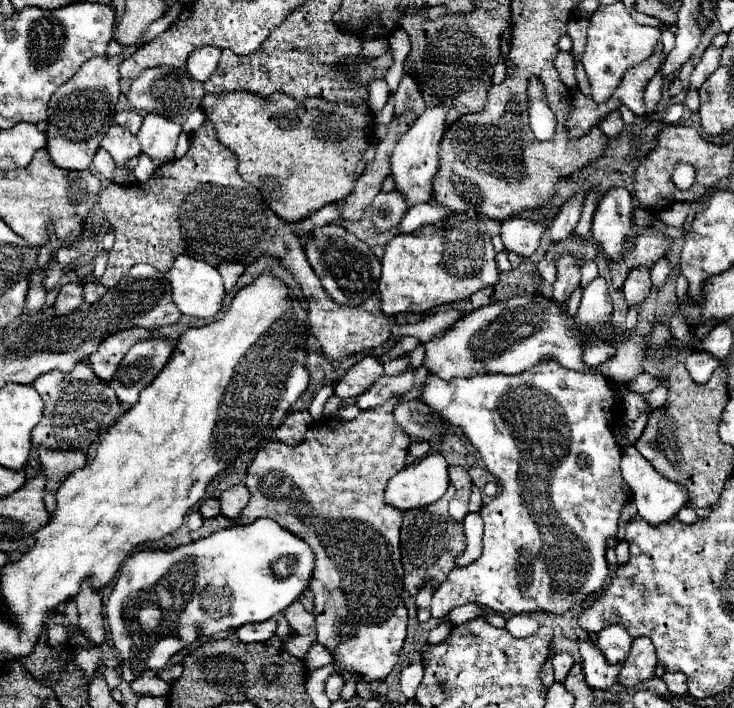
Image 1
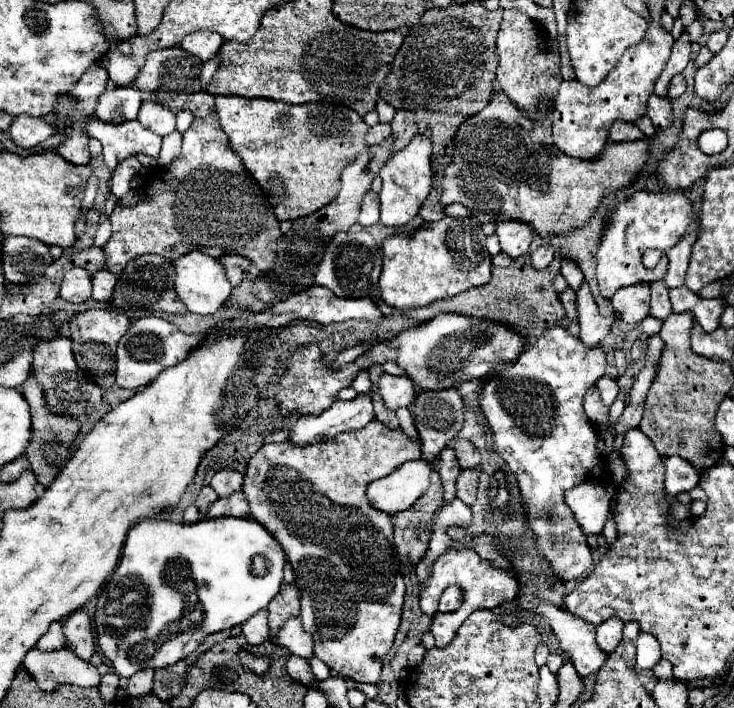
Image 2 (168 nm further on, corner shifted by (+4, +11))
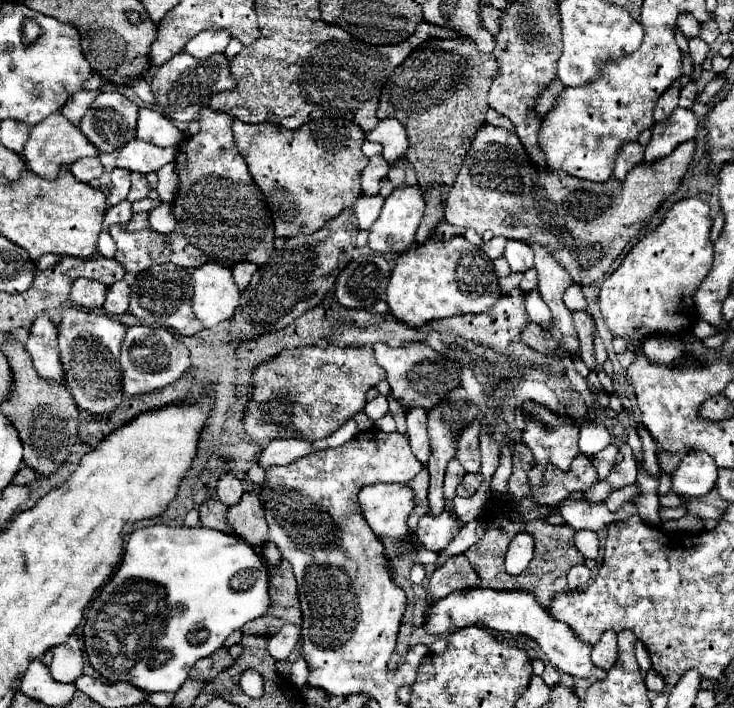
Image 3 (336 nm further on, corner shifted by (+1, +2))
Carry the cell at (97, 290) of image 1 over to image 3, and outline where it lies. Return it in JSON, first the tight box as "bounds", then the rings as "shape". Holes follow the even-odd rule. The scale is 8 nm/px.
{"bounds":[105,282,129,316],"shape":[[[117,282],[117,284],[111,284],[109,286],[109,292],[107,292],[107,300],[105,300],[105,312],[115,316],[115,314],[127,314],[129,312],[129,286],[127,282]]]}

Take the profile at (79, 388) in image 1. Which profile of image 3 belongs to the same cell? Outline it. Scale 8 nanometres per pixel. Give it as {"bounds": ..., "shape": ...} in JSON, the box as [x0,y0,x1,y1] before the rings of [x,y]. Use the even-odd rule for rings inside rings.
{"bounds":[25,312,65,382],"shape":[[[47,312],[35,316],[25,348],[33,356],[33,364],[43,378],[57,378],[57,382],[65,382],[57,350],[57,326]]]}

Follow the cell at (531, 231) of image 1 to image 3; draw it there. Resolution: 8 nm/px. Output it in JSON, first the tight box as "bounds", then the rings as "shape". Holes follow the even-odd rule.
{"bounds":[505,240,533,272],"shape":[[[509,240],[505,246],[505,258],[513,272],[525,272],[525,270],[533,268],[533,250],[529,250],[529,246],[525,246],[525,242]]]}

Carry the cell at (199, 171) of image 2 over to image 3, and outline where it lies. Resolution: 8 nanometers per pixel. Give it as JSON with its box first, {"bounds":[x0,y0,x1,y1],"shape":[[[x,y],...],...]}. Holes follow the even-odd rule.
{"bounds":[109,108,273,272],"shape":[[[205,108],[199,116],[199,134],[185,138],[175,154],[175,164],[179,168],[179,190],[177,198],[173,202],[173,212],[177,218],[177,228],[167,234],[169,242],[163,242],[165,236],[155,230],[141,230],[141,232],[125,232],[123,226],[115,224],[109,228],[113,240],[117,242],[117,262],[125,266],[127,272],[141,272],[153,264],[177,264],[183,268],[197,268],[211,262],[219,262],[221,266],[233,266],[237,262],[253,262],[257,266],[263,266],[267,258],[273,252],[273,218],[267,210],[265,198],[255,184],[255,180],[249,174],[245,158],[239,154],[235,136],[231,130],[233,118],[225,112],[215,112],[211,108]]]}

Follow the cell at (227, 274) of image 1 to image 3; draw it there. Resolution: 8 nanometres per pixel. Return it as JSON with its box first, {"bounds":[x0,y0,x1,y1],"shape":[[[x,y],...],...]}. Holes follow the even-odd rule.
{"bounds":[231,262,257,290],"shape":[[[239,262],[231,270],[233,270],[233,278],[235,278],[237,288],[245,290],[247,284],[249,284],[249,280],[251,280],[251,276],[253,276],[253,272],[257,270],[257,266],[253,262]]]}

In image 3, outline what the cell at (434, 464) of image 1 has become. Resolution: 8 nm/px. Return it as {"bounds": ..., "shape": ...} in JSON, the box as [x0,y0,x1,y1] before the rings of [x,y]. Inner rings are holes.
{"bounds":[359,484,413,538],"shape":[[[369,484],[359,490],[359,508],[377,538],[409,538],[407,518],[413,492],[405,484]]]}

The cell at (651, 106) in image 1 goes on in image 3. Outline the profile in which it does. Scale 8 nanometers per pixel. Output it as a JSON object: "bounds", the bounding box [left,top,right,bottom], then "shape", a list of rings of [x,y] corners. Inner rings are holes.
{"bounds":[643,108,697,164],"shape":[[[677,108],[671,116],[669,122],[661,122],[653,126],[653,138],[649,142],[649,148],[645,146],[643,162],[651,164],[659,158],[669,156],[681,142],[687,142],[697,136],[697,118],[691,110],[687,108]]]}

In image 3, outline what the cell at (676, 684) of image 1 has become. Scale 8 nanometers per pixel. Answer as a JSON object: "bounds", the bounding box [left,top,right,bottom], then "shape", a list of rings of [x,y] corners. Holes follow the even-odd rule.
{"bounds":[645,670,665,692],"shape":[[[647,670],[647,676],[645,676],[645,686],[647,690],[653,690],[653,692],[663,692],[665,690],[665,682],[663,678],[657,674],[657,670]]]}

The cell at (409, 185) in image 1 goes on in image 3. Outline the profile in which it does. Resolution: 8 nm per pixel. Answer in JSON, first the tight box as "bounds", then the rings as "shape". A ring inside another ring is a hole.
{"bounds":[367,188,425,252],"shape":[[[399,188],[383,204],[381,216],[369,230],[367,246],[375,252],[405,252],[415,238],[425,204],[419,188]]]}

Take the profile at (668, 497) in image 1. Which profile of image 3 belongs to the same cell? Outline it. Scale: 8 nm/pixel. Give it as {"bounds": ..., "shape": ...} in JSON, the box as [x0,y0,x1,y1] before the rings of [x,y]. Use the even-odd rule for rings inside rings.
{"bounds":[673,450,717,498],"shape":[[[701,450],[689,452],[673,472],[673,492],[683,498],[699,498],[713,490],[717,482],[717,464]]]}

